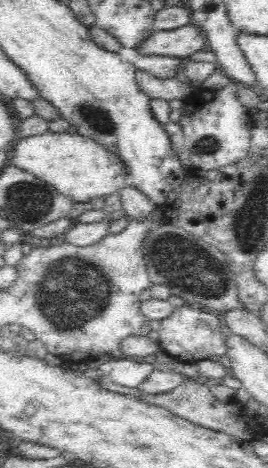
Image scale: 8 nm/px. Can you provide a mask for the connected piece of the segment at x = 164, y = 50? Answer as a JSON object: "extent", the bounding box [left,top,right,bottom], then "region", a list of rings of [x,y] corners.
{"extent":[135,23,206,57],"region":[[[191,23],[175,30],[152,31],[135,49],[139,56],[191,57],[206,50],[205,35]]]}

